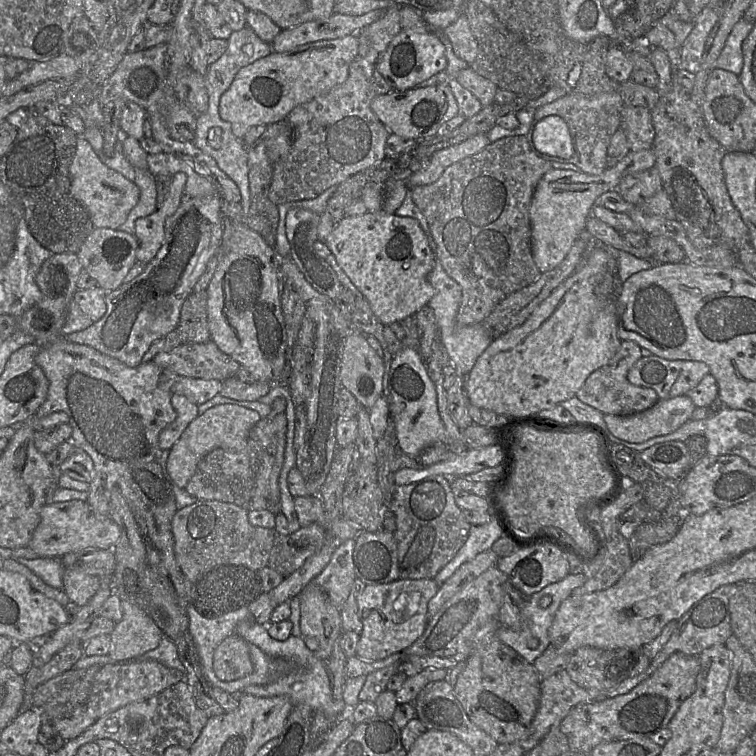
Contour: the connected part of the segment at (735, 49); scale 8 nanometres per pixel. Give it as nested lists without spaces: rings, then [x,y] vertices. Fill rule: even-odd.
[[[741,18],[729,33],[713,68],[730,71],[739,76],[743,67],[742,43],[752,30],[754,22]]]

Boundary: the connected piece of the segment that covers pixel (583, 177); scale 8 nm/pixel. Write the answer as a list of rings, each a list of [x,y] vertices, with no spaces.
[[[652,149],[630,151],[614,166],[607,167],[599,175],[590,175],[572,170],[548,170],[537,183],[530,207],[531,251],[533,260],[541,273],[557,267],[566,258],[573,243],[580,237],[591,216],[595,200],[607,191],[617,191],[620,181],[628,174],[655,167]]]

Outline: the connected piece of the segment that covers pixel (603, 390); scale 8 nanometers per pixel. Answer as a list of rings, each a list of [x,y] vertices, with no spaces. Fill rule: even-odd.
[[[622,341],[619,350],[609,362],[590,374],[583,386],[577,391],[577,398],[604,415],[630,415],[651,408],[659,401],[656,391],[652,388],[636,386],[627,379],[628,371],[641,357],[641,347],[636,342]]]

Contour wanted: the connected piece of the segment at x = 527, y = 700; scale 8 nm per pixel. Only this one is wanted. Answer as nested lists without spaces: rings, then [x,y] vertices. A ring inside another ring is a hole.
[[[490,618],[474,636],[474,649],[453,687],[470,720],[499,744],[513,743],[528,734],[538,709],[542,678],[534,665],[497,636],[500,622]]]

